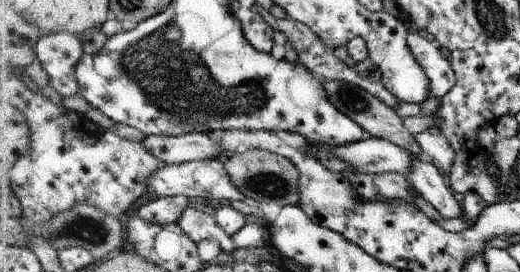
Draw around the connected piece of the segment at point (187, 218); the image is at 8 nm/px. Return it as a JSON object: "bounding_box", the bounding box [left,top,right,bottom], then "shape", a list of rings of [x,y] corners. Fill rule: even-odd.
{"bounding_box":[178,207,238,253],"shape":[[[189,207],[178,223],[198,243],[205,239],[218,240],[227,253],[238,248],[234,238],[219,224],[216,215]]]}

